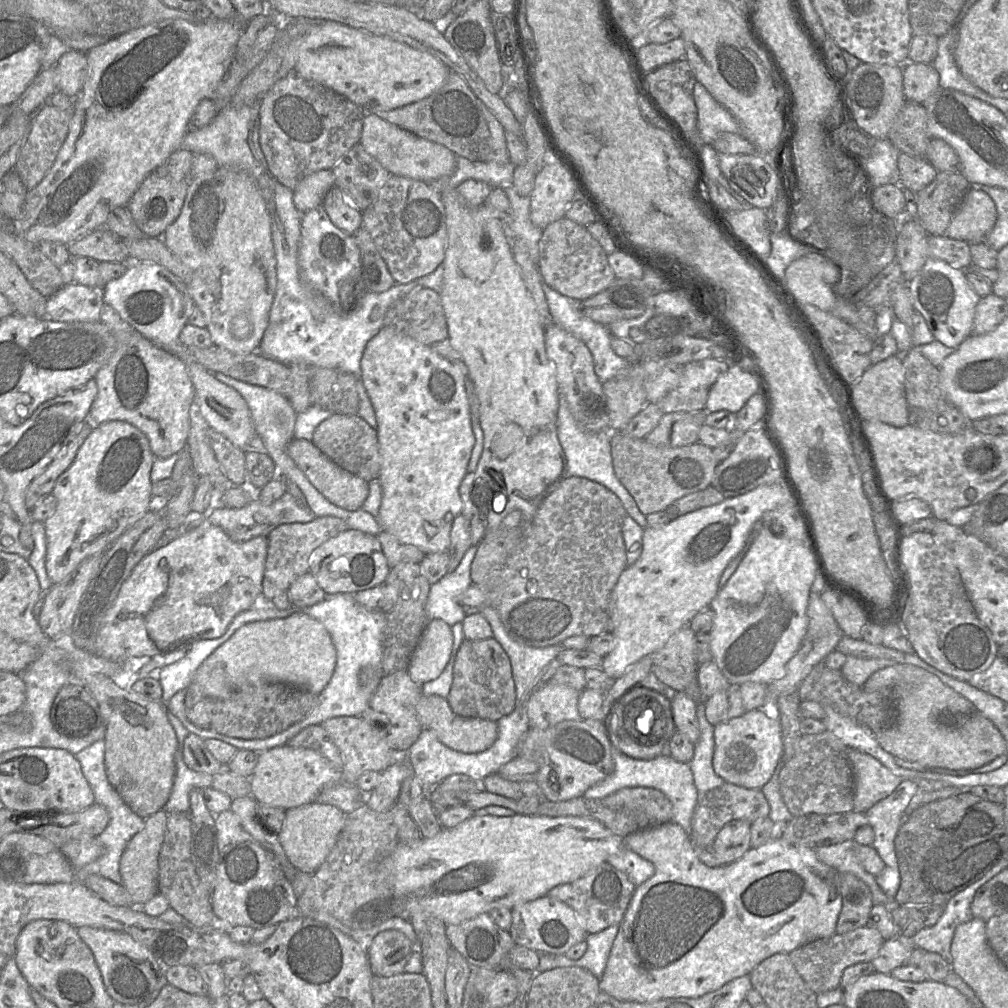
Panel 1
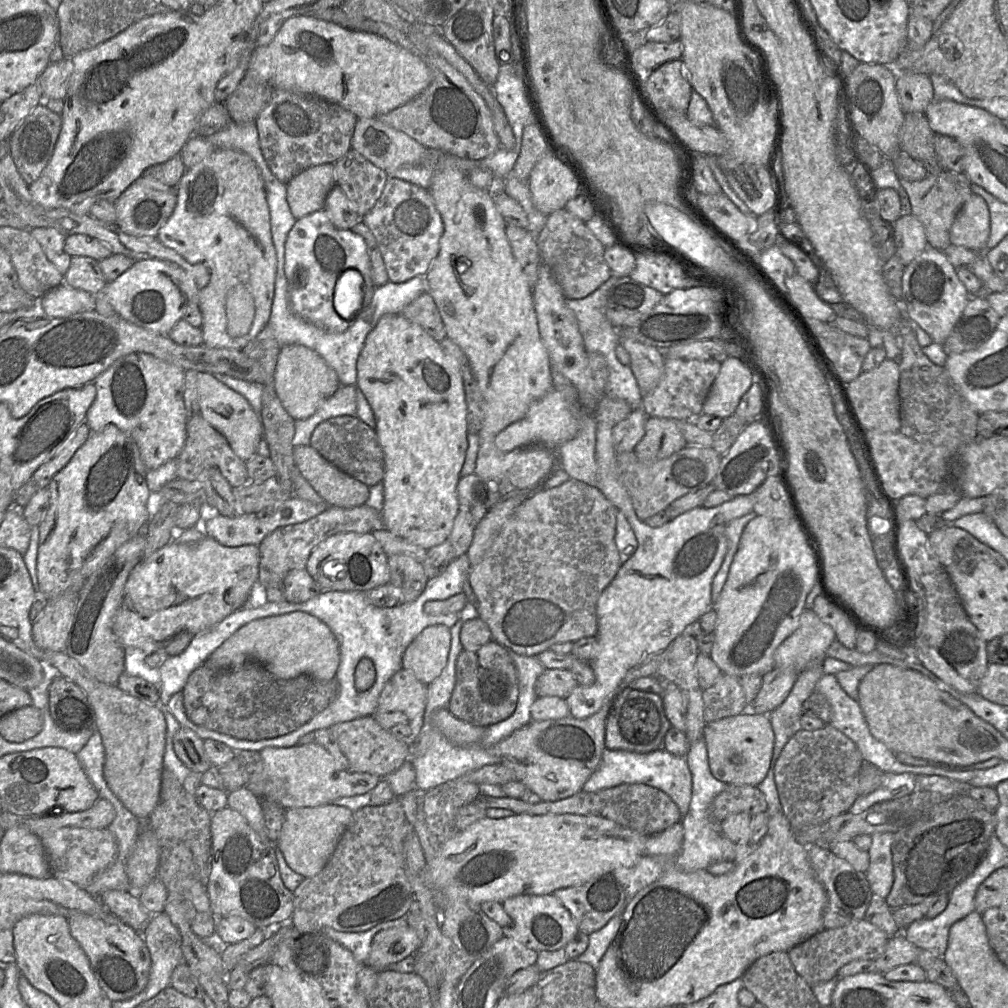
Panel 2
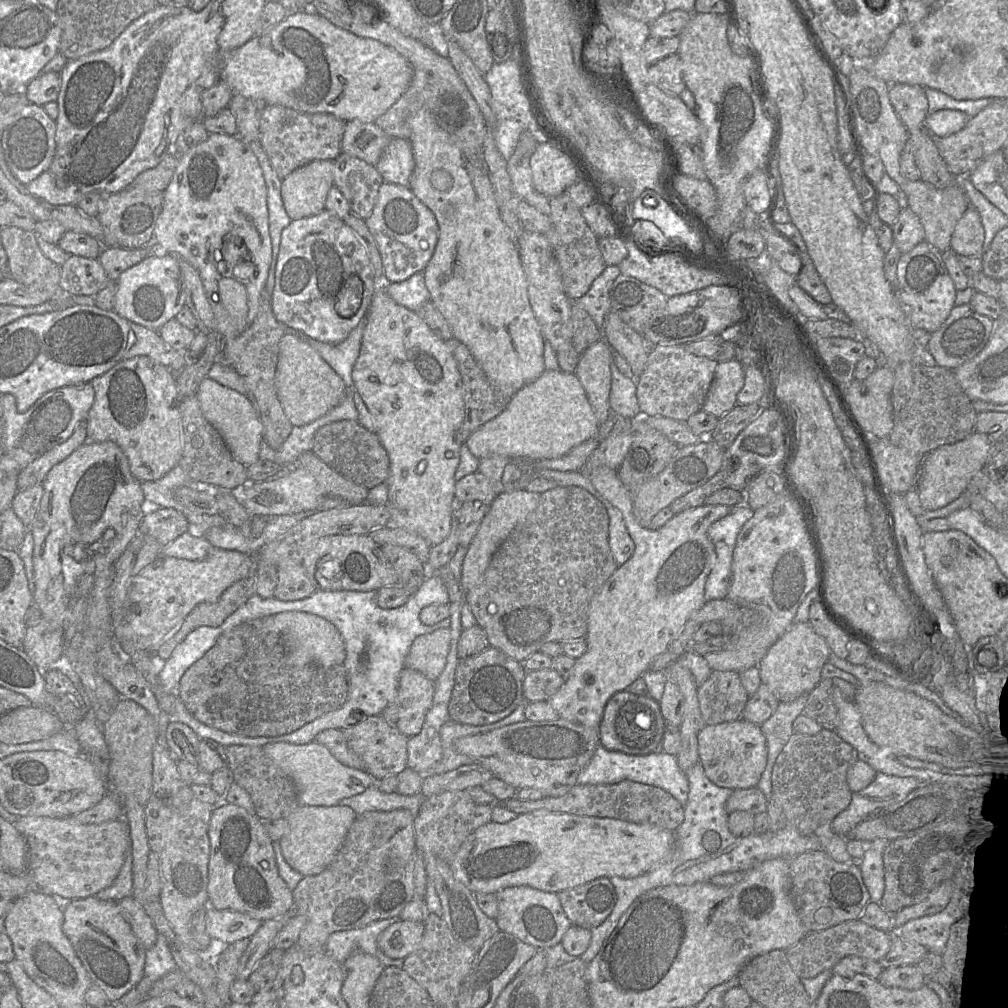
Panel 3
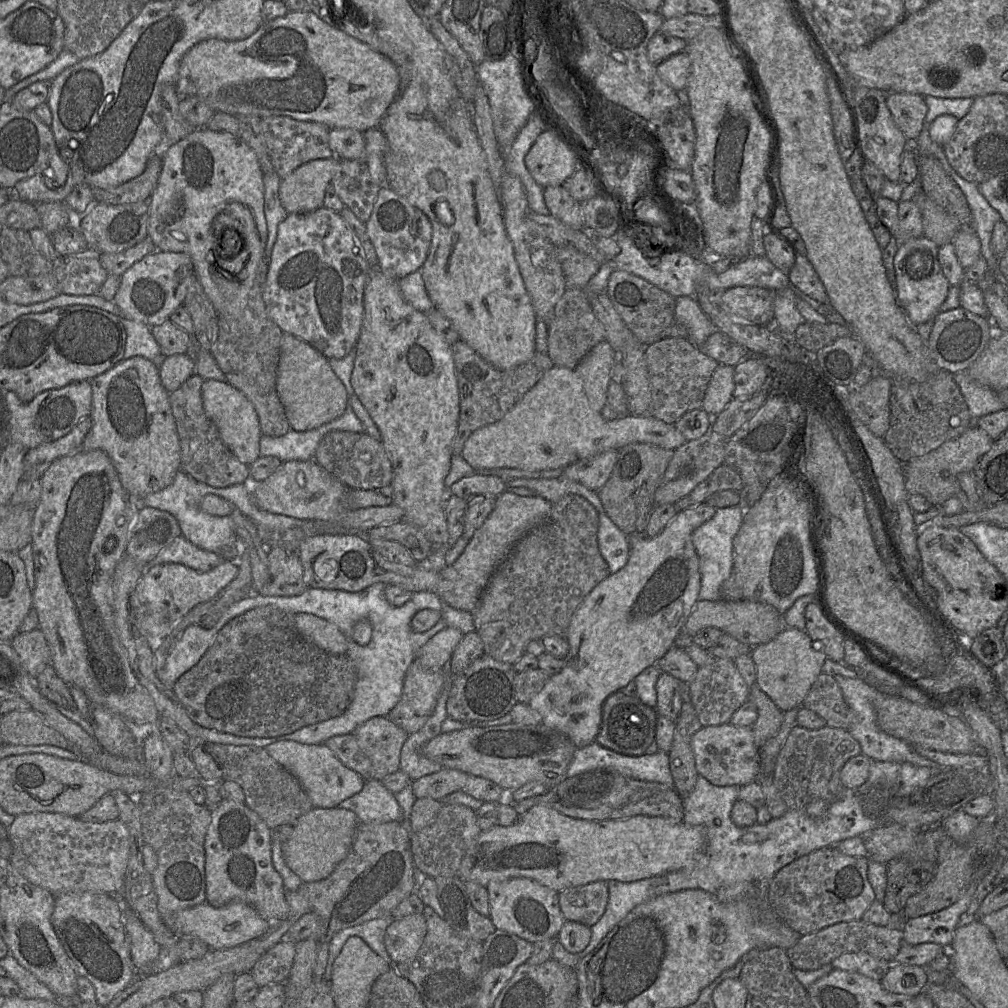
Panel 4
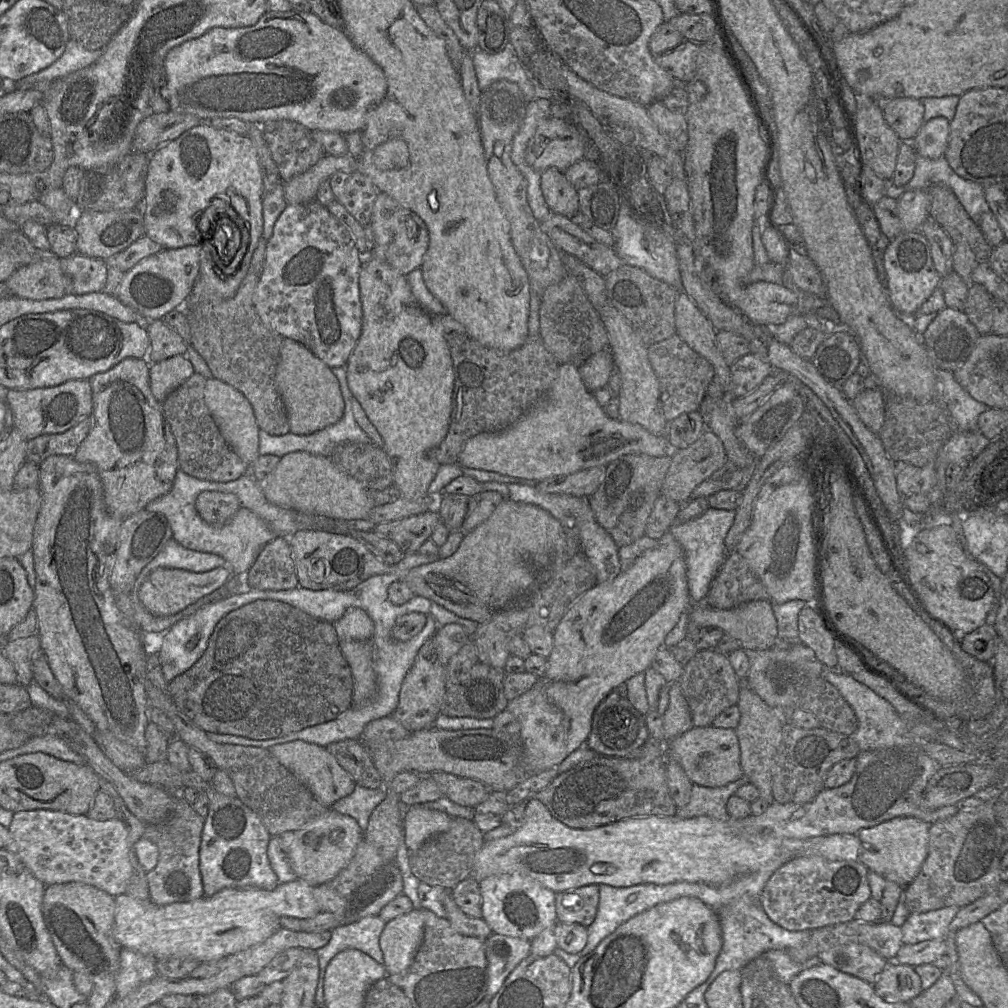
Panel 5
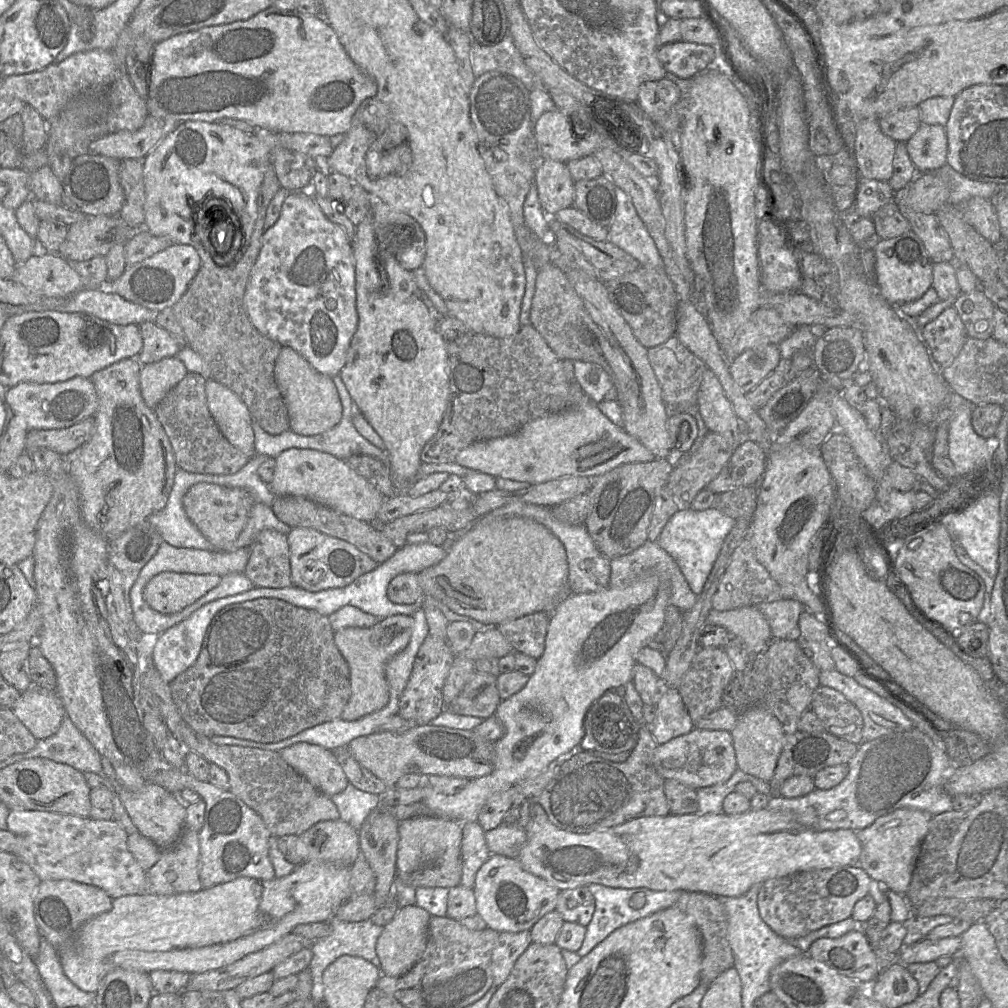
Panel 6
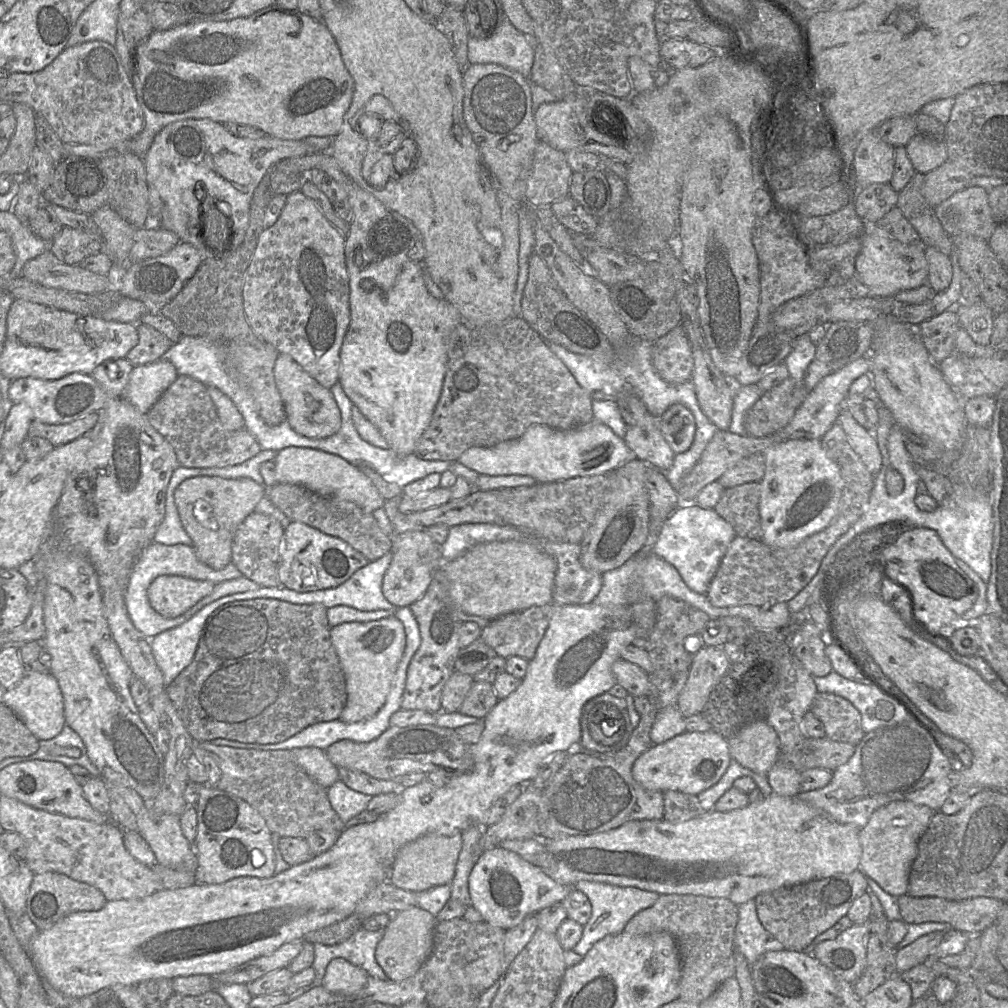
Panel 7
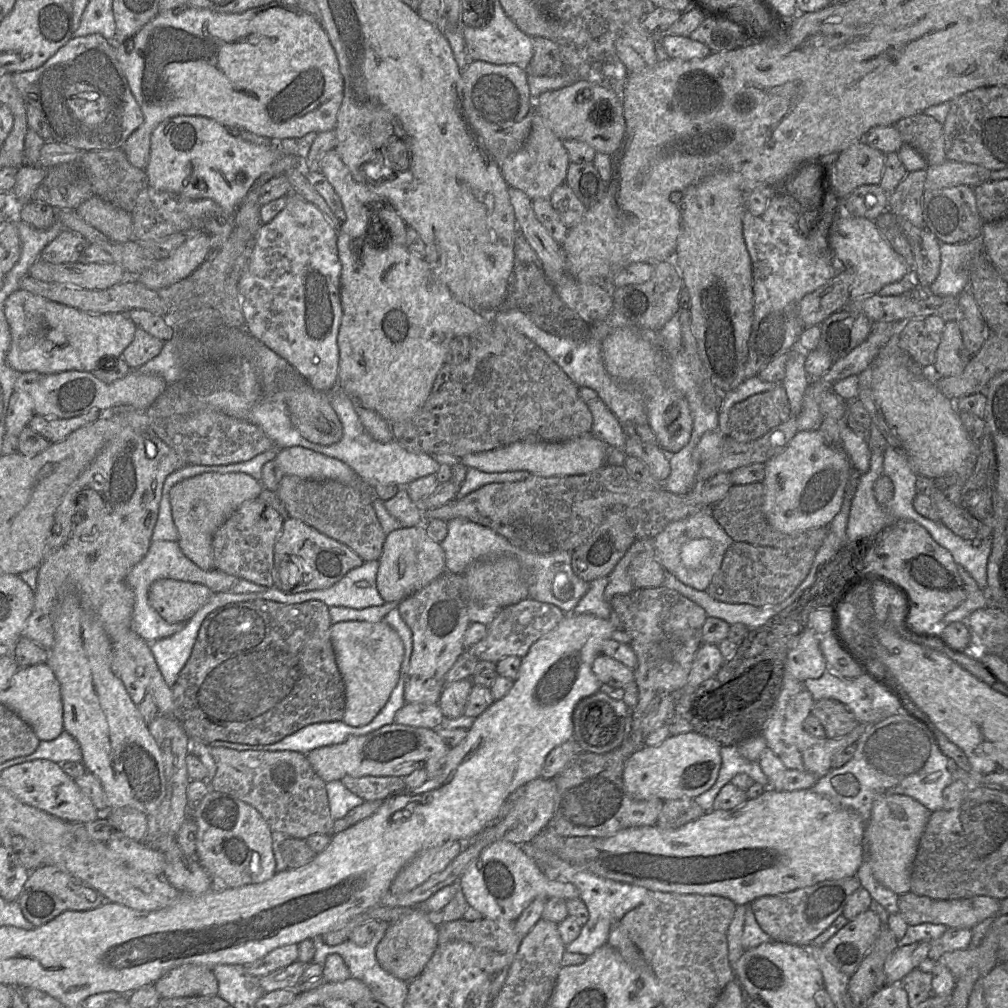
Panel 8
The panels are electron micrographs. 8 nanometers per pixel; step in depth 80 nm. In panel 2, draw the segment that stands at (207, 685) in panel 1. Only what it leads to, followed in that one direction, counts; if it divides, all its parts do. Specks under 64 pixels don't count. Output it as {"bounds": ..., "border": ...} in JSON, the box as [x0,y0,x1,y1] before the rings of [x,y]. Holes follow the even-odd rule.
{"bounds":[205,611,340,680],"border":[[[300,611],[253,620],[225,640],[205,661],[210,669],[221,672],[256,662],[273,675],[291,679],[309,675],[318,680],[335,678],[340,663],[339,643],[330,628],[319,618]]]}

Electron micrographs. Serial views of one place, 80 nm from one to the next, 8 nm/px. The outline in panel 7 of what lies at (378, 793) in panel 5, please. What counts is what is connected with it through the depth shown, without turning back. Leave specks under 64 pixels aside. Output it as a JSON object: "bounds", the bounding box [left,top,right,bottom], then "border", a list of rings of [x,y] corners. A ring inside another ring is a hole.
{"bounds":[327,779,371,823],"border":[[[340,779],[327,790],[328,800],[343,823],[366,810],[371,796],[348,788]]]}

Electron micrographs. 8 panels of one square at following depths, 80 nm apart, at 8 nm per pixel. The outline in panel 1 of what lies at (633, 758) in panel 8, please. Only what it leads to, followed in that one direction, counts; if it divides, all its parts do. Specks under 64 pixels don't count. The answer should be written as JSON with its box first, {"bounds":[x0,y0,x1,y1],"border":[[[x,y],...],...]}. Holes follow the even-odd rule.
{"bounds":[714,709,783,789],"border":[[[761,709],[748,710],[714,726],[714,772],[726,783],[758,789],[768,783],[783,755],[780,720],[769,718]]]}

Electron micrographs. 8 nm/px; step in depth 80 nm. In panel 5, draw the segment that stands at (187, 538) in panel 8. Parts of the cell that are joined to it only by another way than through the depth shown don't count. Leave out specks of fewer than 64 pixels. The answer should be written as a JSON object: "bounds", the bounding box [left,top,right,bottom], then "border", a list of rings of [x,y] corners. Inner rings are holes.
{"bounds":[195,491,241,527],"border":[[[203,491],[196,498],[195,508],[206,523],[220,527],[236,514],[241,505],[234,494]]]}

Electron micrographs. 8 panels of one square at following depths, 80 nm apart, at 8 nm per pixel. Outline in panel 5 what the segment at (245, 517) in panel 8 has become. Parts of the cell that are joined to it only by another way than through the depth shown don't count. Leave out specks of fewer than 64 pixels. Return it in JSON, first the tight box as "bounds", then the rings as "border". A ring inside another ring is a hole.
{"bounds":[246,536,298,590],"border":[[[276,536],[261,549],[246,573],[246,583],[257,590],[288,590],[298,586],[288,538]]]}

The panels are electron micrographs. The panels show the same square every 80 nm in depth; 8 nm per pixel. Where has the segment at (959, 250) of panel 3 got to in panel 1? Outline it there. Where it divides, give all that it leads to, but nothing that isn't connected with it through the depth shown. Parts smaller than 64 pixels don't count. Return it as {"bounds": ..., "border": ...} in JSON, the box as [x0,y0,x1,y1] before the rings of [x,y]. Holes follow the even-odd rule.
{"bounds":[945,188,996,243],"border":[[[971,188],[954,213],[945,235],[967,243],[987,239],[996,222],[996,207],[985,192]]]}

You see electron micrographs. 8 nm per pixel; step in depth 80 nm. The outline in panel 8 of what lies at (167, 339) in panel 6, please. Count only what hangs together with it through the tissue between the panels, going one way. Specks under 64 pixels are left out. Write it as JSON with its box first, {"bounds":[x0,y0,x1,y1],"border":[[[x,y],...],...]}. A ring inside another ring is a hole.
{"bounds":[121,327,164,370],"border":[[[137,327],[133,341],[123,351],[121,358],[131,368],[137,370],[162,351],[164,342]]]}

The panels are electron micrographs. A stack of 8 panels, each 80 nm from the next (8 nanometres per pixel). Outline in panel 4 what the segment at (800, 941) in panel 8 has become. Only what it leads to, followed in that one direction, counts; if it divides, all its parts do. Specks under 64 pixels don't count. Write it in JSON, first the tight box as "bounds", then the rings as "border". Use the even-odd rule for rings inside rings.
{"bounds":[765,847,876,936],"border":[[[825,847],[815,850],[809,854],[797,858],[790,864],[780,869],[767,885],[765,899],[768,902],[768,904],[771,906],[771,908],[775,911],[775,913],[780,917],[780,919],[791,929],[798,932],[801,936],[817,932],[828,926],[838,924],[841,922],[861,920],[863,914],[867,911],[867,909],[872,904],[872,902],[876,900],[874,891],[867,877],[868,861],[869,859],[867,857],[854,858],[854,857],[847,856],[841,853],[836,847]]]}

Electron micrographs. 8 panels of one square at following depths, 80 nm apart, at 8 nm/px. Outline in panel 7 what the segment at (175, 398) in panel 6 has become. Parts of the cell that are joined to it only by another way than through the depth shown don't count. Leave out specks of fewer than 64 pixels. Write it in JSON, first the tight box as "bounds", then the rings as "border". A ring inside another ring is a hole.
{"bounds":[146,376,261,468],"border":[[[178,376],[146,415],[152,427],[171,445],[179,466],[186,468],[234,466],[249,460],[261,450],[258,442],[245,428],[241,430],[224,428],[207,387],[188,376]]]}

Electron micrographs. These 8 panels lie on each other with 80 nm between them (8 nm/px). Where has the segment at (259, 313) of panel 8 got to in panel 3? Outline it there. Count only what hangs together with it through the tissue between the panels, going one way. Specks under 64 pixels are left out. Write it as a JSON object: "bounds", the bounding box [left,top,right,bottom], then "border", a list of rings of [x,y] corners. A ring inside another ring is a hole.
{"bounds":[271,210,378,344],"border":[[[328,210],[296,220],[291,220],[281,233],[280,249],[276,262],[275,282],[271,295],[272,312],[278,322],[317,341],[338,344],[365,318],[378,281],[373,273],[366,249],[361,239],[345,224],[343,219]],[[351,275],[357,275],[363,282],[363,298],[358,311],[351,317],[343,318],[336,312],[338,295]]]}

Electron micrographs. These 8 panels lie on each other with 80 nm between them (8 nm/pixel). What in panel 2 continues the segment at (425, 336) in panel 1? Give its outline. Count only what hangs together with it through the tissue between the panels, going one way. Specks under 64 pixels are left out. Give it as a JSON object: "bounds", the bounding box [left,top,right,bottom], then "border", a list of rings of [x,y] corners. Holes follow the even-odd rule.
{"bounds":[400,292,447,342],"border":[[[428,292],[420,294],[400,314],[422,327],[437,342],[441,342],[447,337],[439,310]]]}

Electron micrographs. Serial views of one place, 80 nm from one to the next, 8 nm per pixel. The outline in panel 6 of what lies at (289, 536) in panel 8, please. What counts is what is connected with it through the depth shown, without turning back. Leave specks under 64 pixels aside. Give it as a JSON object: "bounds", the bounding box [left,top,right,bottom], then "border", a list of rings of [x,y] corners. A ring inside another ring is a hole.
{"bounds":[287,527,379,592],"border":[[[294,527],[287,534],[292,585],[310,592],[342,588],[379,564],[352,544],[312,528]]]}

